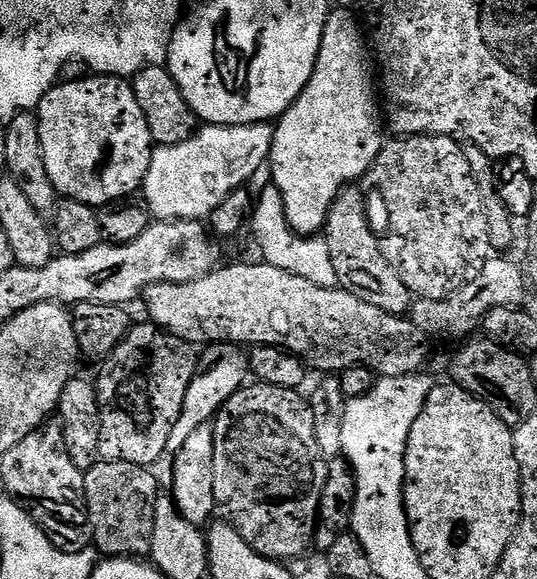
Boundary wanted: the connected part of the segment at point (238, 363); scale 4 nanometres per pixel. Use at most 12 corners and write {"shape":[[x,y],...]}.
{"shape":[[211,344],[171,430],[176,454],[250,379],[238,345]]}

